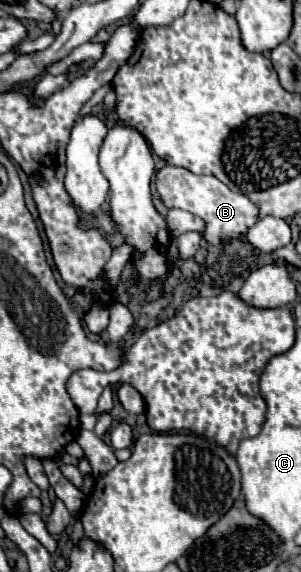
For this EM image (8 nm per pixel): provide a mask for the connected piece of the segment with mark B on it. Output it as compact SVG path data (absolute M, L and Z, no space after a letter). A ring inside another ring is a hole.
M165 166L155 174L155 186L167 208L181 208L205 220L207 230L203 238L209 244L219 244L221 238L227 234L241 236L247 232L249 226L253 226L259 220L255 204L247 196L229 190L215 176L197 176L179 166Z

